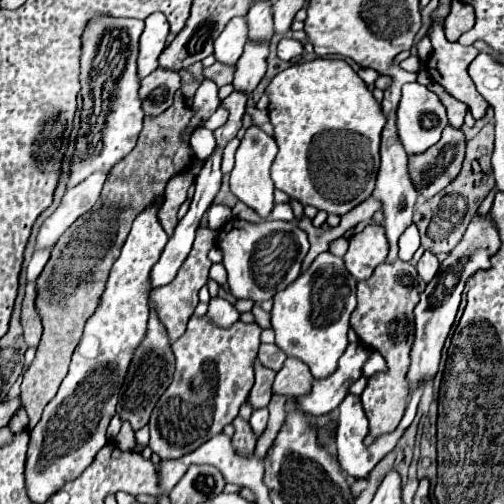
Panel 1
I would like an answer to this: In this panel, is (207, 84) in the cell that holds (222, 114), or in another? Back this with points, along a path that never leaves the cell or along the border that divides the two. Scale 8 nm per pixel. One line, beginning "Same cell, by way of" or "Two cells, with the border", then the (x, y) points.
Two cells, with the border (203, 126), (203, 124), (213, 115), (213, 112), (221, 104)

